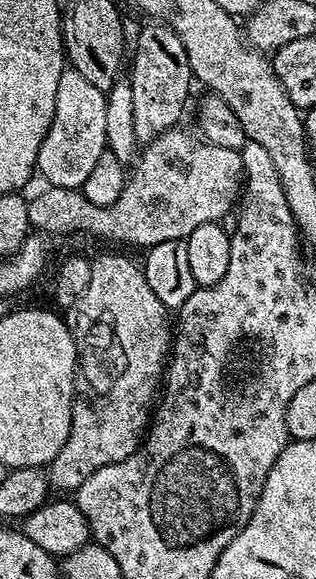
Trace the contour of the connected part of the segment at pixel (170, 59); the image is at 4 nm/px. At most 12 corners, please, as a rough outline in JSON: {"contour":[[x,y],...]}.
{"contour":[[148,22],[131,53],[136,143],[177,127],[194,77],[182,38]]}

